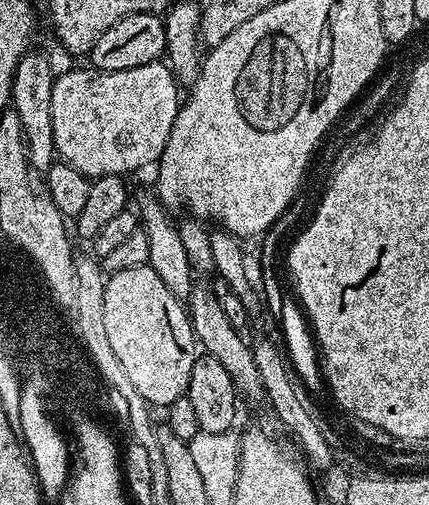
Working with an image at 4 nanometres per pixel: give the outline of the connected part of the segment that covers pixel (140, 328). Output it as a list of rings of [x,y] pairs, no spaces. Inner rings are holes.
[[[138,266],[137,268],[125,268],[119,270],[116,274],[110,275],[106,279],[107,287],[105,288],[105,333],[109,336],[109,345],[113,347],[113,353],[121,359],[121,364],[125,368],[125,372],[129,375],[129,380],[133,383],[133,388],[137,388],[137,392],[152,407],[160,406],[166,408],[173,404],[173,400],[184,397],[189,388],[189,372],[193,372],[193,364],[197,357],[197,339],[193,328],[191,327],[191,319],[188,311],[185,309],[184,303],[180,299],[173,296],[173,292],[169,292],[169,288],[165,288],[165,284],[161,284],[161,276],[157,276],[157,272],[153,272],[151,266]]]

